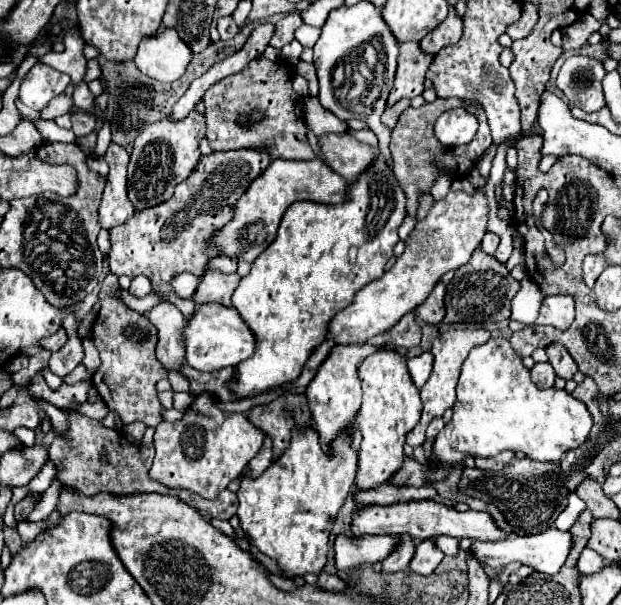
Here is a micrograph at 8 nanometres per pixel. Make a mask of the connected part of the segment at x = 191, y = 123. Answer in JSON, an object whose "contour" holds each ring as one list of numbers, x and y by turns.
{"contour":[[192,110,184,120,172,122,162,118,146,126,134,140,134,150,128,164,128,198,136,210,158,206,174,194,174,188,190,176,200,160,200,140,206,134,204,114]]}

